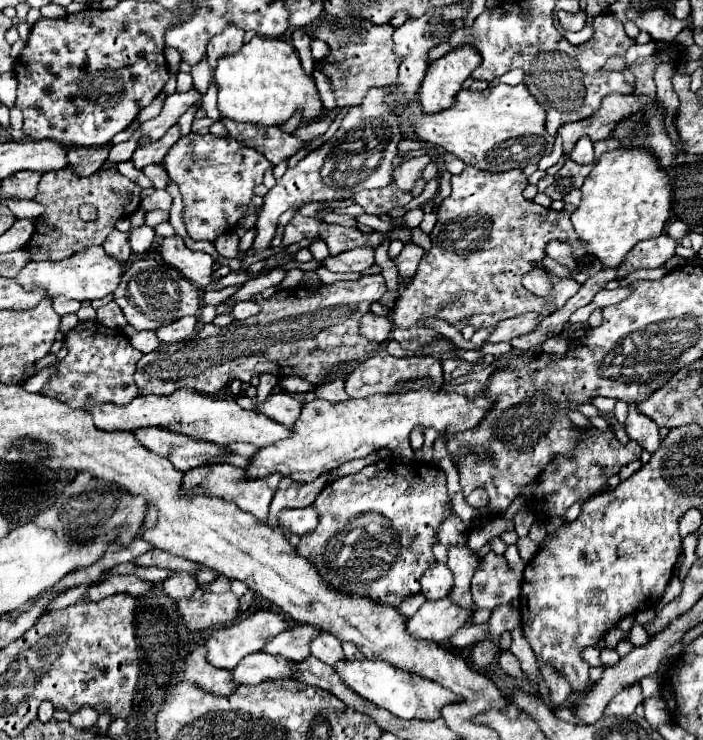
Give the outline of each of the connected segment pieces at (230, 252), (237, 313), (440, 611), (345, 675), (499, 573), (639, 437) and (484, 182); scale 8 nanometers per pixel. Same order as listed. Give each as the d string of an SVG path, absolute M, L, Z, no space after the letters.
M228 233L228 235L222 235L214 241L216 249L220 255L224 257L230 257L230 259L236 259L238 257L238 235L236 233Z
M240 301L234 305L232 309L232 315L234 315L234 321L240 321L240 319L246 319L250 315L256 315L260 309L254 301Z
M448 597L440 601L426 601L416 615L406 621L406 629L416 639L442 643L444 637L450 637L450 633L454 633L460 625L468 623L470 615L472 611L450 605Z
M340 659L332 665L332 669L354 693L372 701L378 707L388 709L392 715L400 719L436 719L440 717L440 709L444 707L444 703L460 701L460 697L456 697L452 691L440 685L428 685L434 681L410 673L400 673L400 669L394 669L388 661L382 659Z
M494 551L484 555L472 577L472 597L476 597L476 605L494 609L518 595L520 577L508 571L504 555L496 555Z
M630 405L628 419L626 419L626 433L632 441L640 443L642 449L646 449L648 453L656 453L662 445L658 431L660 427L654 421L648 421L648 417L636 413L636 405Z
M466 167L460 175L452 175L450 183L452 193L438 207L438 223L430 233L432 249L424 253L414 279L394 305L392 339L408 351L416 351L424 343L442 337L432 329L418 325L418 321L428 315L440 317L456 329L462 329L464 325L480 329L530 311L538 311L546 317L550 311L544 303L552 301L556 307L562 307L580 289L580 283L574 279L552 279L552 295L536 297L520 283L524 273L542 267L544 247L550 239L570 243L576 259L586 255L584 245L576 241L570 223L570 213L576 209L574 205L566 205L562 211L552 211L534 201L526 201L522 189L528 181L520 169L490 173Z

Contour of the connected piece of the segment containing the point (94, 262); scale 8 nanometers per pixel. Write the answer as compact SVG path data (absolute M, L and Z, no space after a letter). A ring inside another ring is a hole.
M102 247L80 251L68 259L62 261L30 261L26 267L14 277L18 285L24 289L42 289L50 297L66 297L66 299L78 299L78 301L92 301L100 299L108 293L114 293L116 285L120 283L124 267L116 263L116 259L108 257Z

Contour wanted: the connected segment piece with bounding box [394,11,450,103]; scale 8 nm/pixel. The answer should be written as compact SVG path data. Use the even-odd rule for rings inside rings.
M428 11L428 15L420 19L408 19L394 31L394 53L400 57L398 85L402 87L400 91L406 93L402 103L408 103L420 87L428 67L428 51L440 41L446 41L450 33L450 25L446 23L430 25L428 19L432 15L434 13ZM426 33L432 33L432 37L426 37Z

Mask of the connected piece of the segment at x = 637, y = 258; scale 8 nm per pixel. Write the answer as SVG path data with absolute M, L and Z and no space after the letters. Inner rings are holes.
M660 235L656 239L640 241L640 245L636 245L632 249L632 253L626 257L626 261L622 263L622 271L620 271L618 279L626 277L626 273L640 269L640 267L654 269L654 267L664 265L670 257L674 257L676 245L678 245L676 239L672 239L668 235Z

